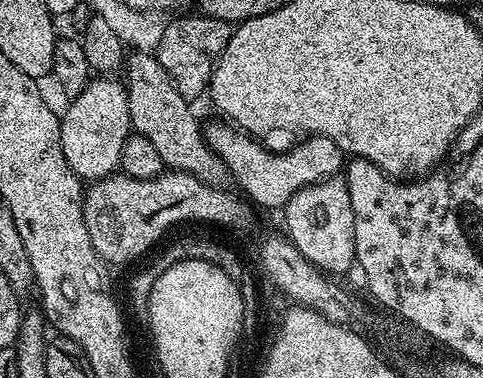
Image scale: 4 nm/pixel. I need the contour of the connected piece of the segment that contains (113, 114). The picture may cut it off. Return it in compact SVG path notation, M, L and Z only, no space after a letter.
M94 77L60 115L60 141L64 157L75 175L83 181L95 181L115 174L120 167L124 141L132 133L126 88L114 77Z

